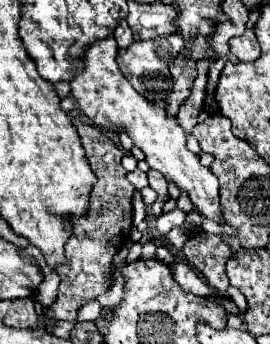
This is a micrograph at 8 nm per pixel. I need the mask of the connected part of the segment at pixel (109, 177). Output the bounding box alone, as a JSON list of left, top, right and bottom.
[43,117,135,321]

